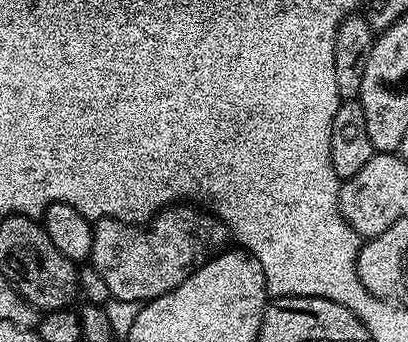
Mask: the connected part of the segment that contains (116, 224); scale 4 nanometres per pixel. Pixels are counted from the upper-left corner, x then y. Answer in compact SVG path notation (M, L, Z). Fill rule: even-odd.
M171 205L145 225L115 219L97 220L88 263L104 277L111 299L143 304L164 297L180 281L188 281L193 271L227 246L226 239L226 226L209 210L198 205Z

